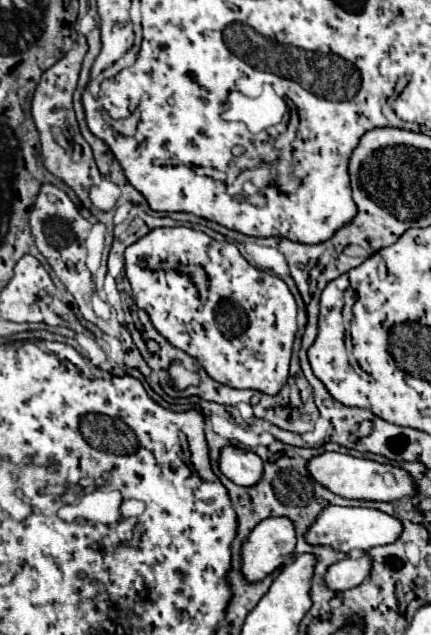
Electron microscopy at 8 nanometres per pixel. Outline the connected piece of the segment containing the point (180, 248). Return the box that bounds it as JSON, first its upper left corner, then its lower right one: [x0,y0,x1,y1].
[124,226,296,396]

